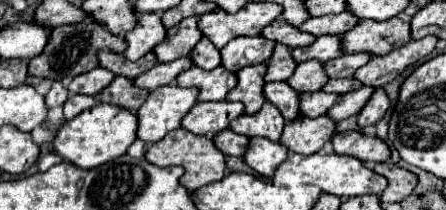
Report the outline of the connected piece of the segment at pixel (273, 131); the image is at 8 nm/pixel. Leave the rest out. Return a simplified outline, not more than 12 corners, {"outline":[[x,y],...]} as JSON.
{"outline":[[264,103],[254,115],[240,115],[230,129],[246,137],[278,141],[284,117]]}

